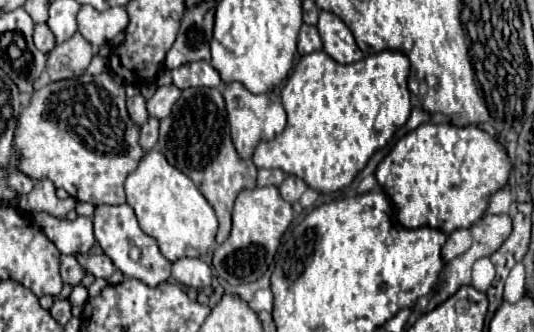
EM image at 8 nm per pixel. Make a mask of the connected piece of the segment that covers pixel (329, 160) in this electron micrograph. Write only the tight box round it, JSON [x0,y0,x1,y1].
[255,52,411,194]

